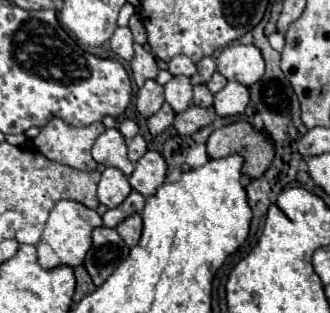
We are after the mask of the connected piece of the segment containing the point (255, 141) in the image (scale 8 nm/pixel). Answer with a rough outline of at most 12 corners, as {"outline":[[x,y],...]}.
{"outline":[[249,122],[217,128],[209,158],[243,156],[243,176],[261,178],[273,144]]}

